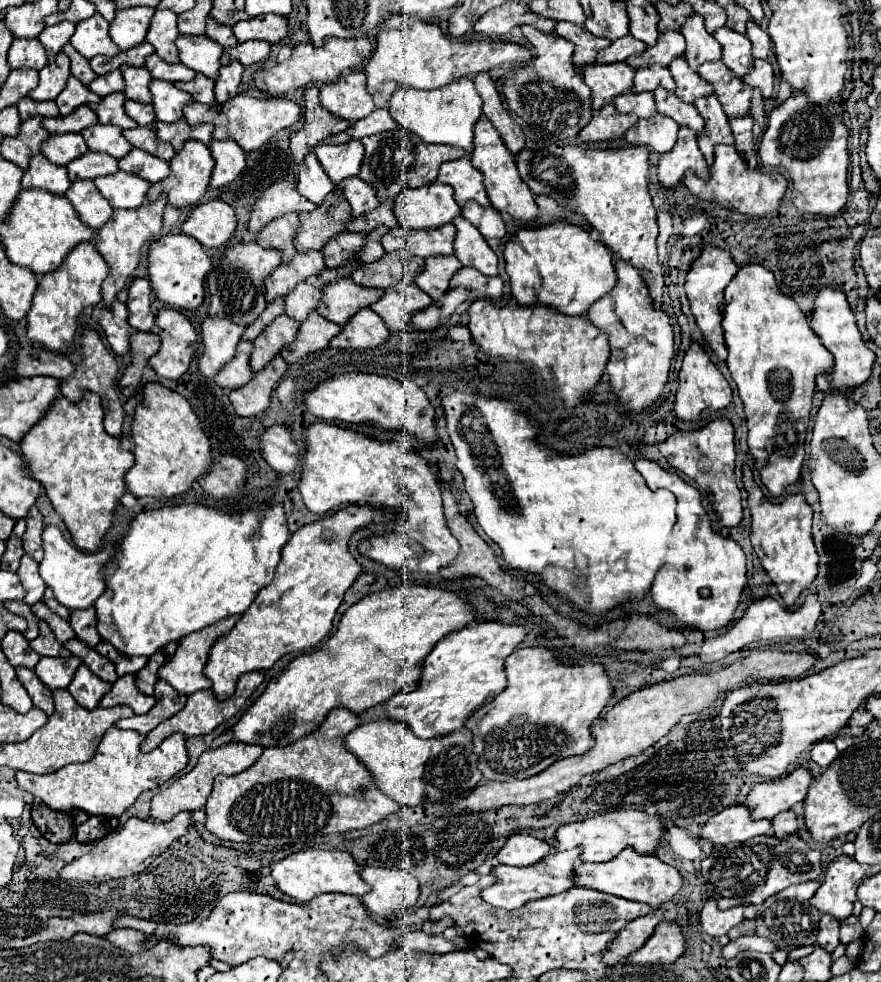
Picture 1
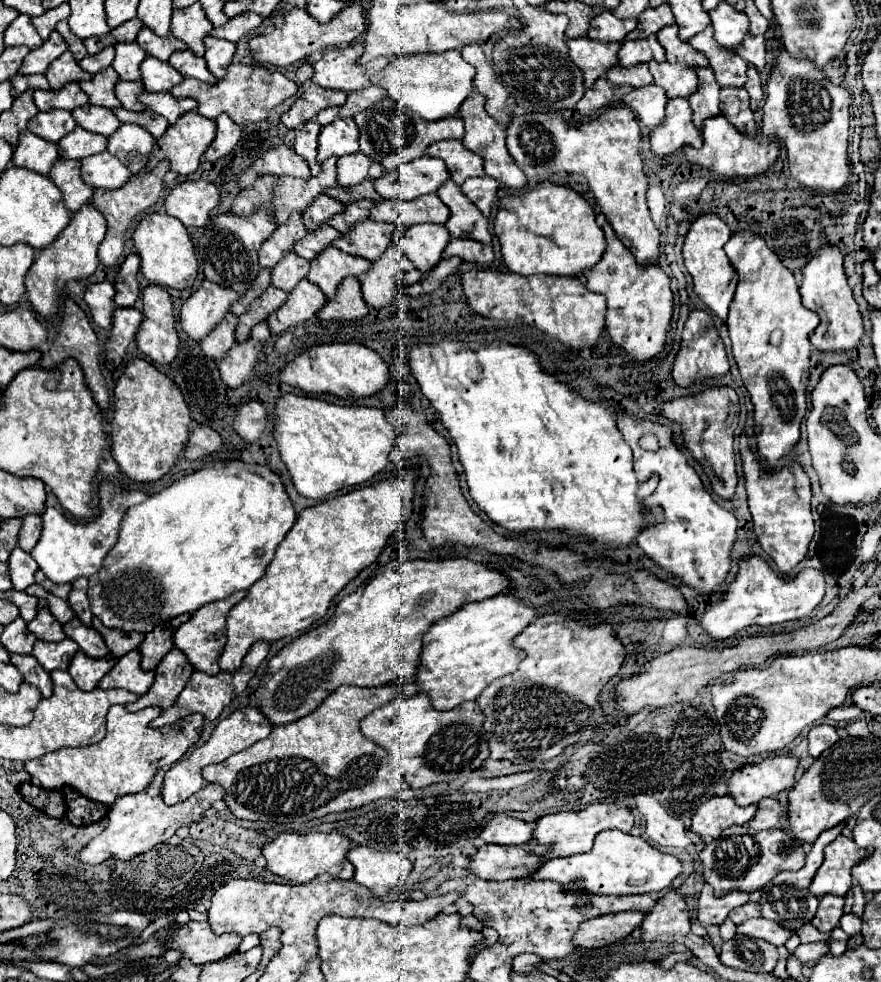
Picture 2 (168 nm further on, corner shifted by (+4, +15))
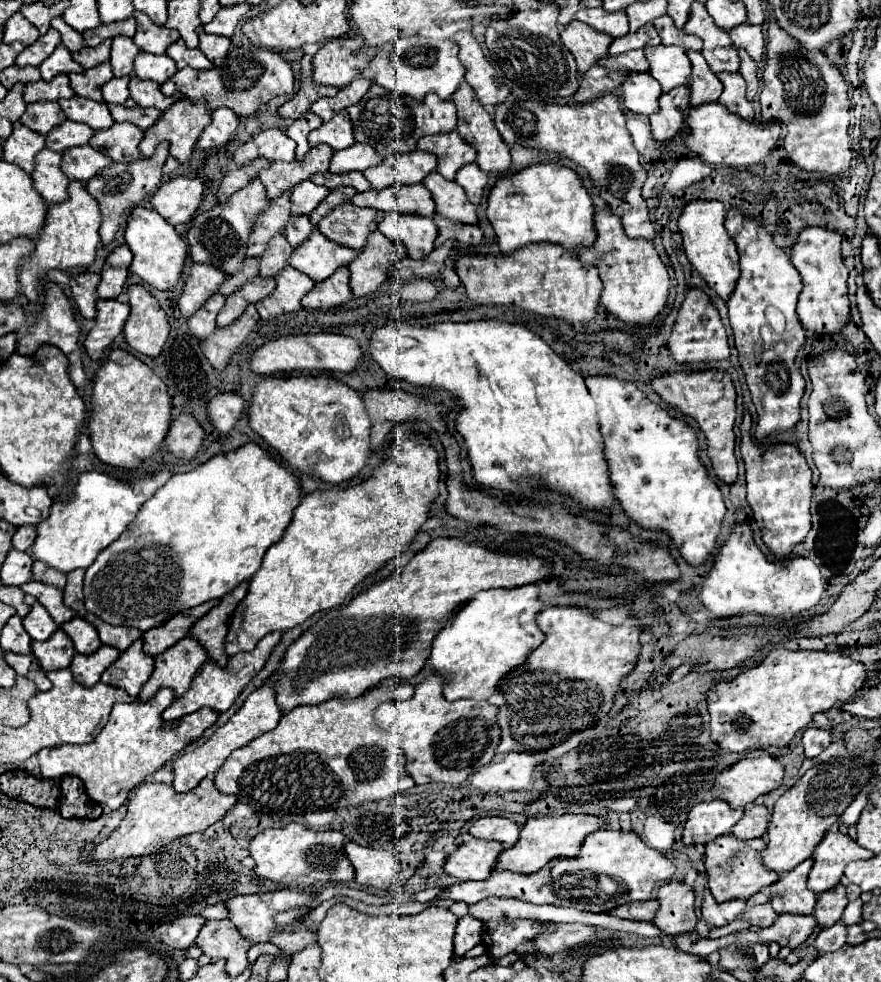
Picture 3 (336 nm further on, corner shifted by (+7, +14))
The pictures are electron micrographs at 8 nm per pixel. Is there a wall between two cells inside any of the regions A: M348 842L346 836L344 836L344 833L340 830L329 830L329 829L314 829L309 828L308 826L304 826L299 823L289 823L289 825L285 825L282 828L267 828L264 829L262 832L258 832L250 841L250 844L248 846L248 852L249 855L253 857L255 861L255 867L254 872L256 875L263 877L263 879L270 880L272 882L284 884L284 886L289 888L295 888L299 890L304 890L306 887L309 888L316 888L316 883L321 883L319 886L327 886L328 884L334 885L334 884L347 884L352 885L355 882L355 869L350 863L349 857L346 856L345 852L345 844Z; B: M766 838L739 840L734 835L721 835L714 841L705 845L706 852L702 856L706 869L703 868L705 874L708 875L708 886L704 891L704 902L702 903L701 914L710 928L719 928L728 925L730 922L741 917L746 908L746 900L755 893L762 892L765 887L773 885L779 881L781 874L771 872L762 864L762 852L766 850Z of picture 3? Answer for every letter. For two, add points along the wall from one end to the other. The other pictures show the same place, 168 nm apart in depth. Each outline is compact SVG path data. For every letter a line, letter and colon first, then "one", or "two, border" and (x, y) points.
A: one
B: two, border (706, 888), (718, 902), (731, 898), (745, 900)

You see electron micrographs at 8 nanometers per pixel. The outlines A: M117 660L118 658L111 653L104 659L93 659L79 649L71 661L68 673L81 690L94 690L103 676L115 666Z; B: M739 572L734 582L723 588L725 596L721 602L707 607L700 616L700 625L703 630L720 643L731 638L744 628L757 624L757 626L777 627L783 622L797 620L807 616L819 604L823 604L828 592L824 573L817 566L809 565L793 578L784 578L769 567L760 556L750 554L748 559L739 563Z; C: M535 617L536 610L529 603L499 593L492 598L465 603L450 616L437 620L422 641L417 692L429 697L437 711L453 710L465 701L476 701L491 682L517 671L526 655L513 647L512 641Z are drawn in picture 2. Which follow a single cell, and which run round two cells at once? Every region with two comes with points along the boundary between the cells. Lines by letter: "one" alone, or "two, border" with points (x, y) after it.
A: one
B: one
C: one

